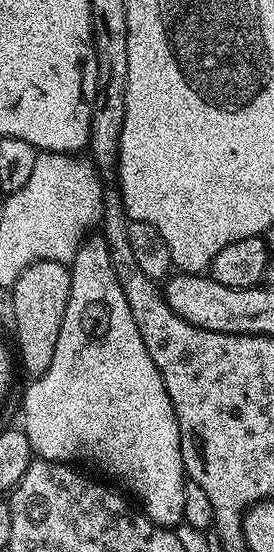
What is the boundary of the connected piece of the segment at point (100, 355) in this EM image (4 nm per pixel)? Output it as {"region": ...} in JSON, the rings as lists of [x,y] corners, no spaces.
{"region":[[[104,237],[93,238],[86,238],[85,242],[81,244],[81,248],[75,253],[75,257],[69,267],[71,293],[67,301],[67,313],[63,313],[63,325],[59,329],[59,341],[55,341],[55,357],[51,357],[51,365],[40,377],[34,378],[30,382],[33,384],[25,391],[25,400],[21,403],[21,411],[25,414],[23,430],[27,441],[33,447],[33,454],[36,458],[49,459],[52,463],[68,463],[70,465],[86,463],[87,466],[94,467],[97,471],[102,471],[106,475],[106,477],[104,476],[106,480],[114,479],[114,481],[109,481],[112,481],[114,484],[122,483],[122,485],[117,485],[124,488],[136,500],[140,510],[152,523],[158,523],[161,527],[173,529],[178,526],[176,523],[180,524],[182,522],[184,517],[184,491],[187,484],[185,462],[181,456],[179,425],[173,412],[171,397],[167,397],[167,389],[163,385],[163,377],[159,373],[155,361],[151,361],[151,353],[147,353],[147,345],[143,345],[143,337],[139,337],[139,329],[135,325],[135,317],[131,317],[131,309],[127,305],[127,297],[121,288],[115,265],[111,261],[110,247],[107,245]]]}

